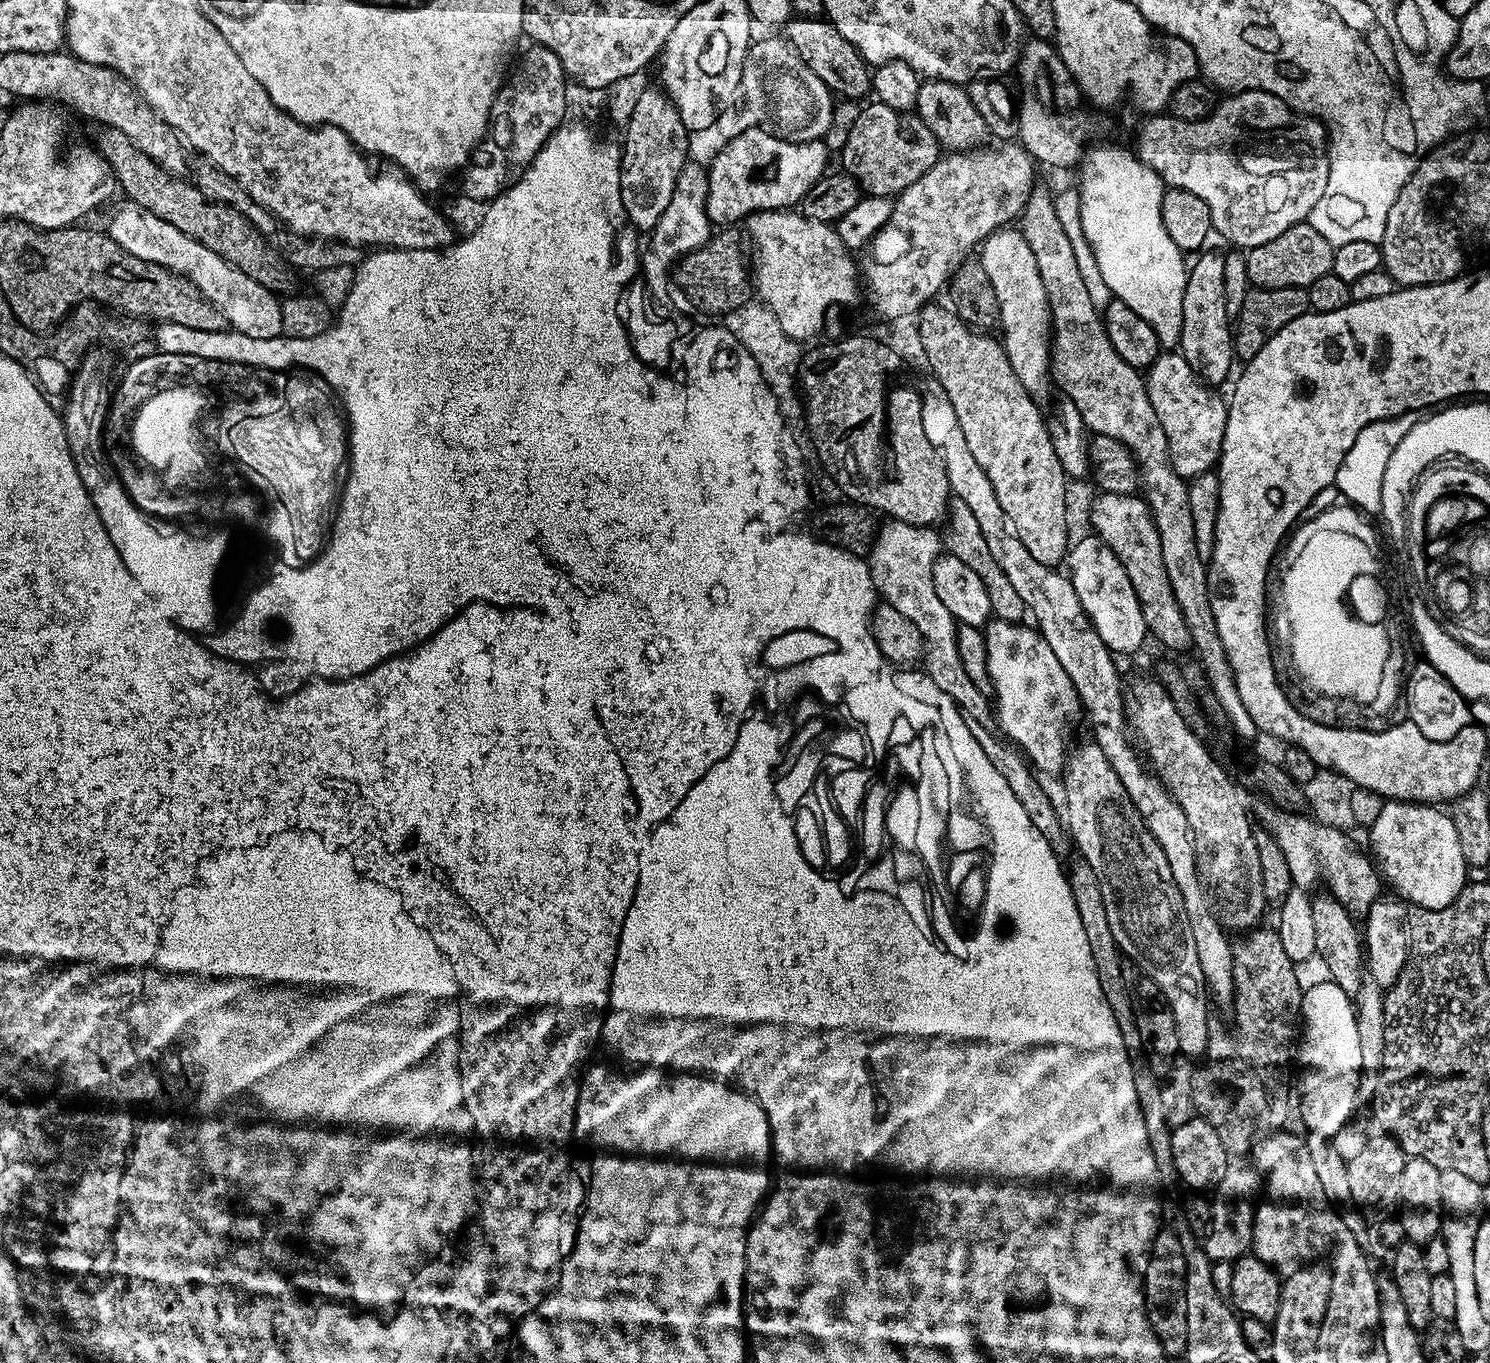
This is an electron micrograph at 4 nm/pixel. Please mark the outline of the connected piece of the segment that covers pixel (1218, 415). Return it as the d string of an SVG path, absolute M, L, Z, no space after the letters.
M1176 350L1161 351L1160 356L1146 370L1146 383L1150 406L1154 406L1154 414L1158 414L1158 422L1162 422L1162 430L1166 430L1168 449L1172 455L1172 465L1178 475L1185 478L1201 476L1203 472L1213 471L1217 467L1222 450L1222 442L1226 434L1228 421L1228 405L1225 397L1211 396L1209 385L1197 376L1195 370L1186 362L1186 358Z

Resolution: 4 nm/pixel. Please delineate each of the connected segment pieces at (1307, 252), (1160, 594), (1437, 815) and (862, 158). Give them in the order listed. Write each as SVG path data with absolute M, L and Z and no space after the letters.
M1311 222L1295 224L1290 230L1282 230L1278 238L1270 238L1270 242L1262 242L1262 246L1247 249L1244 261L1246 274L1252 288L1303 288L1308 289L1318 278L1322 278L1332 270L1332 254L1334 246L1326 236L1318 234Z
M1100 492L1097 497L1092 504L1091 531L1110 550L1114 550L1118 562L1122 562L1122 570L1126 570L1126 578L1130 578L1130 586L1134 586L1134 594L1142 606L1148 636L1164 648L1173 648L1176 652L1184 647L1187 649L1192 642L1190 630L1186 626L1186 618L1182 618L1182 610L1178 610L1178 598L1174 598L1170 578L1166 576L1166 562L1162 562L1162 538L1152 511L1148 509L1148 501L1140 494L1127 496Z
M1392 798L1382 806L1382 814L1378 814L1370 829L1371 855L1381 877L1392 883L1391 891L1399 899L1426 910L1450 906L1470 880L1470 865L1462 854L1458 830L1449 813L1440 811L1444 810L1430 804Z
M872 102L869 108L855 113L847 136L843 137L844 149L840 152L843 171L860 183L861 193L869 196L895 198L904 192L926 170L937 164L942 155L940 144L926 127L919 115L899 112L890 106Z

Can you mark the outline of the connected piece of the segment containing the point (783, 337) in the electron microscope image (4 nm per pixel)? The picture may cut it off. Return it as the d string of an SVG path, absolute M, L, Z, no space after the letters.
M750 302L745 307L739 307L724 318L725 327L731 329L744 348L750 350L751 356L758 362L763 376L768 381L770 390L781 404L787 404L794 398L793 382L798 378L800 360L802 358L801 343L790 338L783 330L778 316L767 305L760 302Z

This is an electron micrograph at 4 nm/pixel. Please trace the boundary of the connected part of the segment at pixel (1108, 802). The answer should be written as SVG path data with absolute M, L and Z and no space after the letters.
M1095 742L1087 743L1082 745L1081 748L1073 747L1071 749L1066 760L1066 771L1062 776L1062 779L1064 779L1064 800L1068 803L1068 816L1066 812L1067 831L1070 833L1078 852L1080 848L1079 855L1098 874L1098 882L1102 886L1102 902L1106 902L1106 918L1110 918L1110 930L1114 934L1121 953L1131 963L1137 964L1150 978L1154 978L1154 982L1158 982L1166 1002L1170 1002L1170 1010L1174 1014L1174 1026L1178 1026L1178 1046L1181 1053L1185 1057L1187 1055L1197 1056L1197 1058L1203 1057L1207 1053L1210 1039L1210 1027L1208 1028L1210 993L1208 985L1204 983L1204 975L1202 974L1202 966L1198 962L1198 950L1194 946L1194 938L1190 935L1190 922L1186 922L1186 906L1182 906L1182 894L1178 894L1178 886L1174 886L1174 874L1170 874L1170 866L1166 862L1166 854L1162 854L1162 846L1158 846L1158 842L1154 842L1154 834L1150 834L1146 822L1142 822L1142 814L1138 814L1134 802L1130 802L1130 794L1126 794L1126 789L1123 788L1118 774L1114 774L1110 762L1106 762L1106 754L1102 754L1102 750Z

